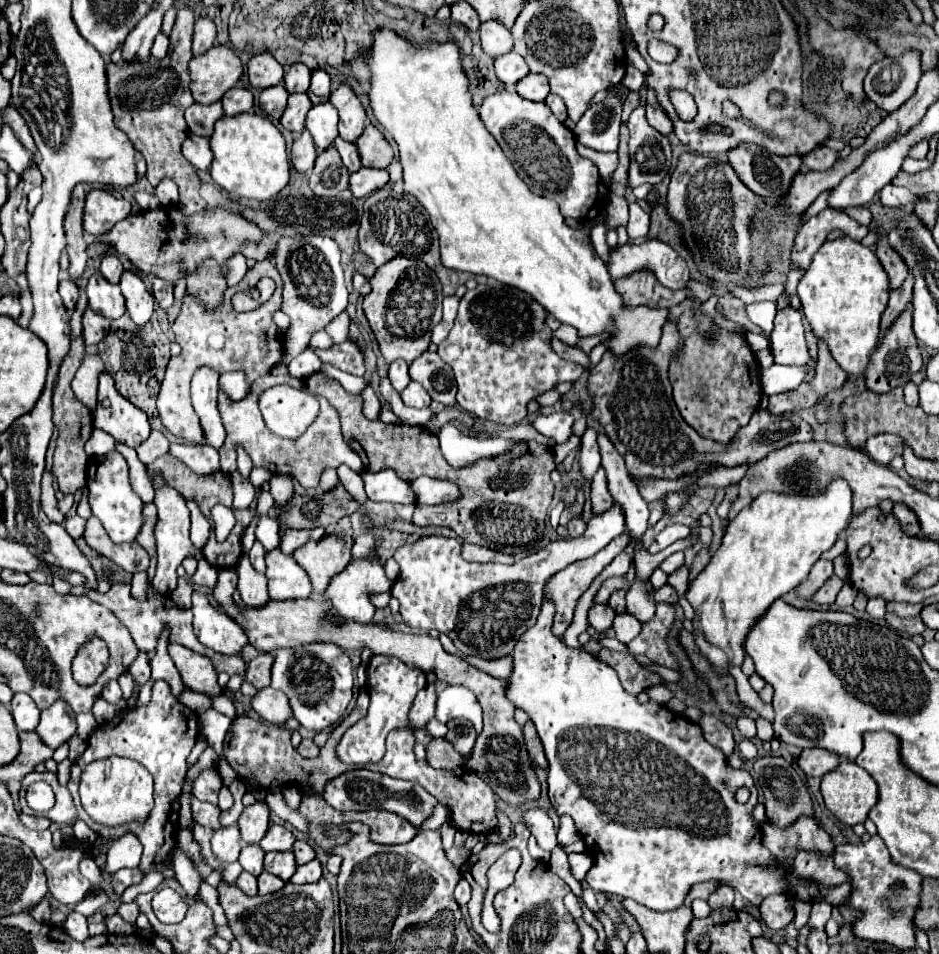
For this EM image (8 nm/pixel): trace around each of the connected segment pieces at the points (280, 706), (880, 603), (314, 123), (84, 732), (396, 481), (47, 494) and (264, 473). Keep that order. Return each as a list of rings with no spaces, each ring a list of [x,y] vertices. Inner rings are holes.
[[[262,688],[252,698],[252,708],[258,712],[258,716],[270,724],[284,724],[288,718],[292,718],[292,708],[288,706],[288,698],[280,694],[278,690]]]
[[[870,598],[870,600],[868,600],[868,606],[866,606],[866,612],[868,612],[872,618],[882,620],[884,614],[886,614],[886,602],[884,602],[884,598]]]
[[[330,102],[312,106],[312,110],[308,112],[308,118],[306,118],[306,130],[312,134],[312,140],[318,148],[318,152],[328,148],[334,142],[334,138],[338,136],[336,126],[338,126],[338,114]]]
[[[80,714],[80,716],[76,716],[76,722],[78,722],[76,736],[80,736],[82,740],[86,740],[98,728],[98,724],[96,724],[92,714]]]
[[[364,470],[362,480],[370,500],[392,502],[392,504],[414,502],[414,492],[410,490],[410,484],[406,480],[400,480],[392,470],[380,470],[376,474]]]
[[[46,472],[44,478],[42,478],[42,510],[46,512],[46,516],[52,520],[52,522],[58,522],[62,524],[64,522],[64,514],[58,510],[58,500],[54,496],[54,488],[52,488],[52,474]]]
[[[253,467],[250,474],[250,482],[254,487],[261,487],[263,483],[269,482],[272,473],[263,467]]]

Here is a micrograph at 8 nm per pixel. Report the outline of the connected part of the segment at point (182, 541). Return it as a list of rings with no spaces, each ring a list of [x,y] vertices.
[[[150,474],[152,486],[154,486],[154,504],[157,507],[157,522],[154,528],[156,534],[157,547],[157,567],[155,576],[151,582],[152,586],[157,592],[162,594],[171,594],[177,587],[177,568],[180,566],[180,561],[183,561],[188,554],[194,554],[196,558],[202,558],[202,554],[192,546],[190,542],[190,512],[188,506],[184,504],[184,498],[172,490],[162,478],[160,474]]]

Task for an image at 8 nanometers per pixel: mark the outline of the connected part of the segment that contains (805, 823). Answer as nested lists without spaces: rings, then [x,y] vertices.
[[[800,818],[790,828],[776,828],[768,822],[762,824],[762,842],[780,862],[794,860],[798,850],[816,852],[820,856],[834,854],[832,838],[814,822],[814,818]]]

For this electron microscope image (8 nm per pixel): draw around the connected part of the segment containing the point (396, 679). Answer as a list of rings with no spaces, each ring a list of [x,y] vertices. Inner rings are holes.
[[[372,656],[368,664],[368,694],[370,708],[368,714],[350,726],[342,740],[336,746],[336,756],[344,764],[370,764],[380,762],[384,754],[384,742],[392,728],[408,728],[408,710],[412,706],[414,696],[427,685],[424,671],[416,671],[396,657]]]

